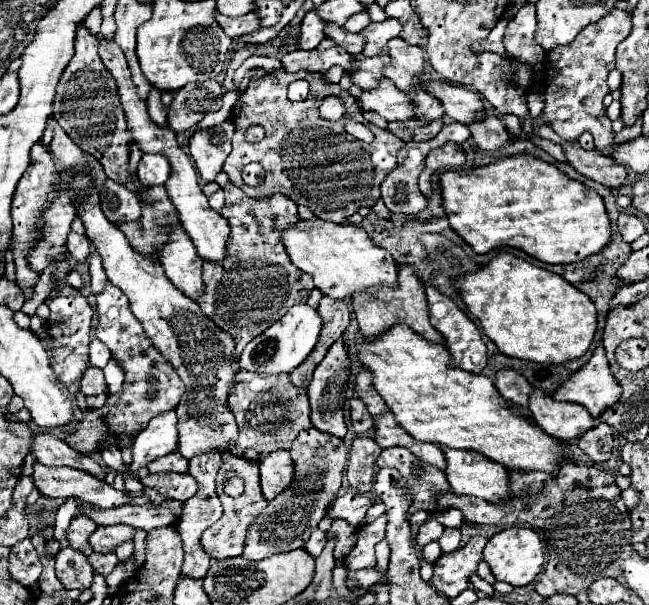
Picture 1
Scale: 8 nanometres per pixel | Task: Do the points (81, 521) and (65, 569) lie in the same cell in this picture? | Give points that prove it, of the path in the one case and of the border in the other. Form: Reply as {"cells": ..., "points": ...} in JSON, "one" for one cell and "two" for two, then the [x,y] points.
{"cells":"two","points":[[70,546],[72,548],[76,548],[76,550],[80,550],[80,552],[83,552],[87,557]]}

